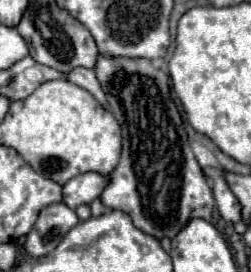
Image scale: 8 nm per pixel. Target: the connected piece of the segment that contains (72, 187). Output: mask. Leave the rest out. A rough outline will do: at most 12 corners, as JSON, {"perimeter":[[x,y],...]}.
{"perimeter":[[87,172],[63,186],[69,208],[91,204],[105,188],[105,176]]}

